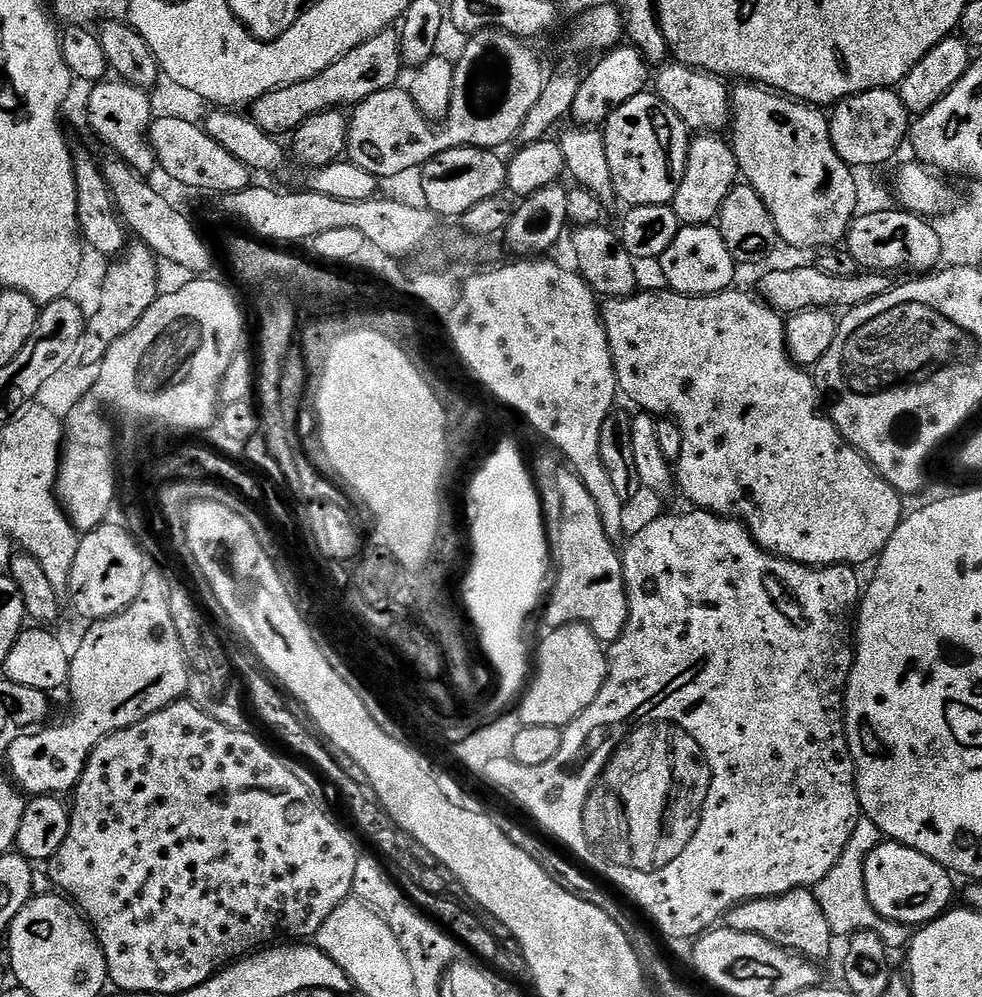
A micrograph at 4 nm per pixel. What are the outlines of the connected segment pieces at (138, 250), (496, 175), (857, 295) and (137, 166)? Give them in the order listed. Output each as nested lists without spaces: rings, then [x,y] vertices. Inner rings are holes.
[[[129,243],[123,254],[108,267],[101,282],[98,310],[85,323],[81,340],[80,362],[83,366],[95,367],[104,360],[110,346],[124,337],[141,321],[146,310],[160,295],[157,282],[158,260],[144,243]]]
[[[472,147],[451,148],[449,151],[440,152],[422,168],[423,190],[421,195],[423,199],[425,198],[424,202],[429,211],[435,212],[440,218],[444,218],[444,216],[462,218],[480,201],[501,195],[508,181],[508,167],[505,159],[501,159],[499,156],[500,154],[493,149]]]
[[[805,266],[796,270],[769,273],[759,283],[758,296],[775,312],[791,314],[793,312],[805,312],[811,308],[829,310],[857,308],[882,294],[886,294],[893,287],[893,277],[883,272],[864,270],[859,276],[842,278],[834,274],[822,274],[822,270],[815,266]]]
[[[104,80],[91,87],[88,98],[88,124],[95,136],[113,152],[117,159],[131,166],[133,171],[143,178],[151,177],[153,170],[157,169],[155,152],[148,139],[148,131],[153,122],[151,95],[142,88],[133,86],[121,80]]]

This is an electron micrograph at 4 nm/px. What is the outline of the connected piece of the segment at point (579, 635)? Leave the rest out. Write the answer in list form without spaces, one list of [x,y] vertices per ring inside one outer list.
[[[564,624],[561,628],[551,629],[547,635],[541,642],[540,649],[537,652],[535,649],[534,652],[534,675],[518,704],[519,723],[524,726],[550,726],[563,730],[571,720],[582,714],[582,710],[586,710],[586,706],[590,706],[590,702],[594,702],[594,698],[598,698],[608,677],[610,656],[601,640],[584,624]]]

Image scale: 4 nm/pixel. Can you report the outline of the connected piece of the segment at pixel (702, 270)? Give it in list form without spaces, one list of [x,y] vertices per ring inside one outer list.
[[[683,225],[659,262],[669,289],[683,296],[709,296],[733,287],[737,261],[715,225]]]

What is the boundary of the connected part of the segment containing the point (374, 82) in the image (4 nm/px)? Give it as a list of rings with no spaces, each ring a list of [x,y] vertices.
[[[385,30],[347,52],[341,60],[334,62],[314,78],[297,84],[287,84],[284,88],[276,88],[262,98],[253,100],[250,118],[269,136],[284,138],[295,132],[301,124],[323,112],[351,109],[370,98],[370,94],[397,87],[399,80],[396,79],[400,76],[400,68],[402,69],[400,33],[396,30]]]

